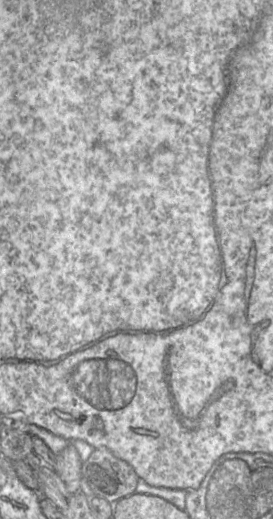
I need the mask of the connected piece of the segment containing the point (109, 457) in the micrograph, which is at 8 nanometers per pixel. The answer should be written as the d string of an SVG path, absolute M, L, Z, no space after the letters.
M97 447L83 462L81 491L115 503L136 492L140 478L133 467L105 447Z

